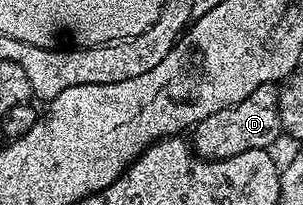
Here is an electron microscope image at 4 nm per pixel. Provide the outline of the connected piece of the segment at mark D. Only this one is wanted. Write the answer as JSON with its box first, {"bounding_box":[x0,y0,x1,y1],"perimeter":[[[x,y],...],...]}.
{"bounding_box":[190,83,282,161],"perimeter":[[[269,83],[258,87],[242,103],[234,103],[230,107],[222,107],[222,111],[214,111],[214,115],[206,115],[193,125],[190,130],[195,156],[203,157],[209,161],[221,161],[234,155],[242,155],[242,151],[251,149],[273,148],[279,137],[282,137],[281,121],[279,115],[280,90],[275,84]]]}

